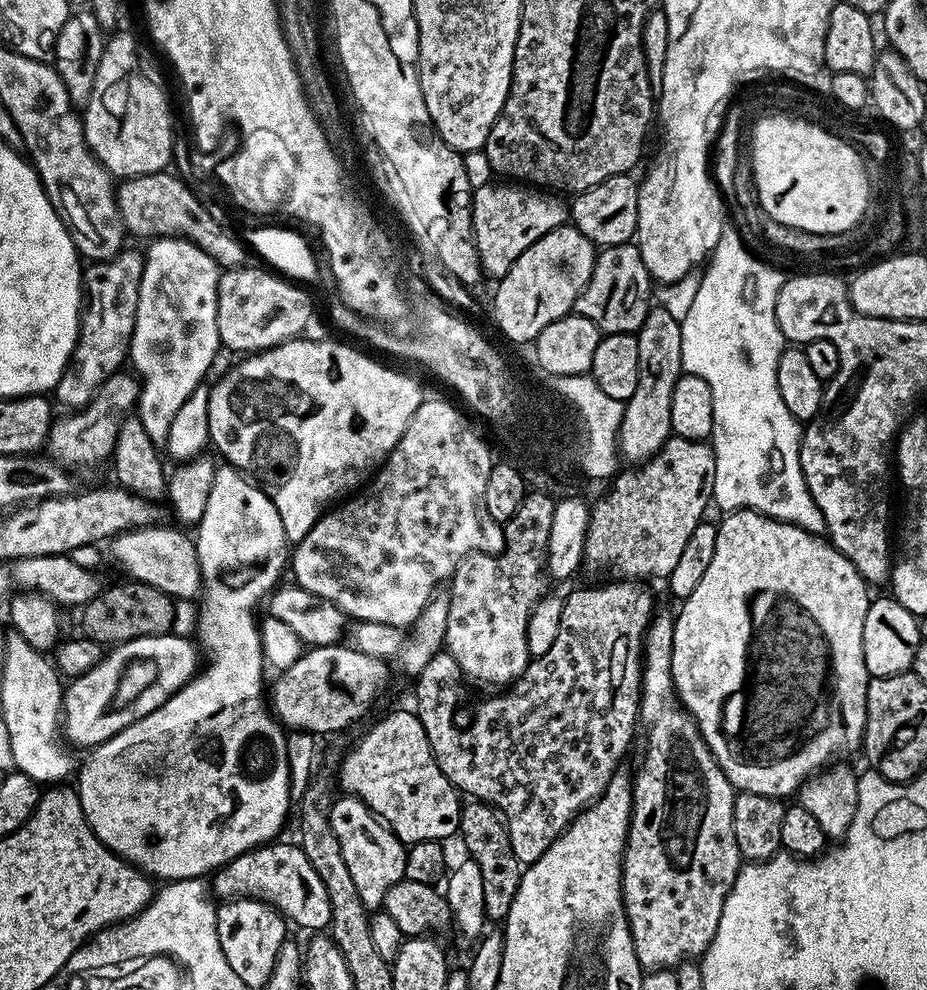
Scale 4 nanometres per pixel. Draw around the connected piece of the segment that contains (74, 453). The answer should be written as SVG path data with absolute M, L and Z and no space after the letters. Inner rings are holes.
M131 371L116 372L96 392L96 397L85 408L64 414L48 431L46 452L57 464L88 468L109 459L116 449L116 435L120 423L137 407L140 398L140 381Z

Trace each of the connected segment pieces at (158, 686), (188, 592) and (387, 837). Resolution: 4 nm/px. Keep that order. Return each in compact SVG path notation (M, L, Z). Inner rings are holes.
M143 636L127 640L121 644L109 647L103 658L98 661L86 674L75 677L72 684L62 692L62 731L69 743L77 749L91 750L97 744L106 742L114 734L126 730L138 718L146 718L158 706L162 706L172 697L181 686L191 680L198 671L196 664L198 648L187 636Z
M167 524L148 525L140 528L133 528L117 534L109 543L110 552L115 562L131 576L137 583L154 586L162 590L173 599L189 598L195 599L203 589L201 578L201 566L198 562L197 548L193 537L184 534L179 527L172 528Z
M347 794L333 799L330 826L338 838L338 846L342 846L342 858L346 858L346 867L354 877L354 886L358 886L358 895L362 897L362 902L369 910L379 909L386 898L386 890L404 879L404 841L398 839L388 829L388 825L374 815L358 797Z

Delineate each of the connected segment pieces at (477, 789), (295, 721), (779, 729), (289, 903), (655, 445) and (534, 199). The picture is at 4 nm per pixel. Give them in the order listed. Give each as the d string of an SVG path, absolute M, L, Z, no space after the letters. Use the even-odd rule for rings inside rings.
M620 578L617 584L608 584L605 588L576 588L564 600L560 608L560 629L552 640L552 645L541 654L540 657L529 659L528 668L522 673L520 679L511 685L507 691L500 690L497 696L484 700L476 708L472 716L472 725L469 728L460 729L456 725L456 703L460 700L460 680L462 673L458 662L446 650L441 650L437 656L426 662L426 670L415 677L416 705L414 711L416 717L422 722L422 730L426 730L426 742L430 742L430 750L434 754L434 762L438 762L438 770L446 774L446 778L461 793L469 792L469 797L485 804L491 804L501 816L510 834L510 846L514 846L514 858L518 858L521 866L527 866L538 862L546 850L563 834L568 825L579 812L583 812L593 800L596 800L612 781L621 767L620 759L628 752L632 744L632 731L638 728L640 714L640 673L642 671L642 641L644 632L648 629L654 615L652 608L652 596L643 588L643 583L632 578Z
M343 643L327 644L321 648L309 647L301 651L298 662L287 665L284 673L270 688L270 707L277 720L288 730L299 730L313 734L320 732L340 732L348 728L359 716L364 716L372 708L372 703L388 688L388 668L379 656L359 652L357 648Z
M742 508L738 512L729 512L723 517L724 521L719 521L716 530L716 541L714 542L714 558L710 562L706 574L702 574L702 582L698 582L698 587L694 594L690 594L679 605L680 613L677 611L674 616L674 650L670 654L670 670L672 671L672 681L676 687L676 699L683 704L684 708L694 718L706 746L712 751L712 757L718 762L720 769L726 774L726 778L732 784L733 789L750 794L766 794L777 798L788 798L788 795L799 793L800 787L809 778L815 776L817 772L829 767L837 758L848 756L852 751L859 749L864 743L864 727L866 726L866 690L870 679L866 670L866 658L862 654L862 622L866 622L866 610L870 603L869 585L858 574L858 570L849 560L845 558L823 535L807 532L805 528L799 528L797 524L787 524L784 520L775 520L769 516L764 516L760 512L754 512L751 508Z
M280 843L261 844L216 869L210 880L211 895L220 902L237 898L264 900L293 925L316 928L312 930L327 929L332 923L330 897L326 894L326 886L322 886L322 878L318 878L314 866L310 866L310 858L306 858L299 843Z
M649 307L640 331L635 333L638 342L638 386L624 406L620 423L618 452L632 462L649 460L672 432L670 402L674 398L674 386L684 372L682 366L682 330L680 320L668 308Z
M489 182L479 185L472 194L472 233L481 269L487 275L489 272L493 278L505 276L510 266L514 266L514 262L518 262L520 255L530 246L534 246L538 238L542 238L550 230L561 227L569 219L569 209L565 201L563 204L560 200L563 199L551 191L541 190L535 186L521 186L516 182Z

